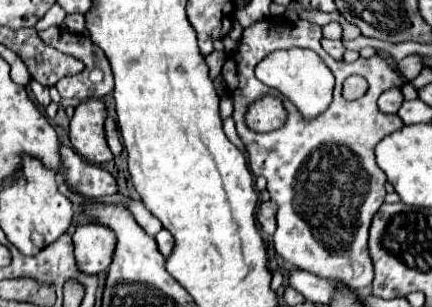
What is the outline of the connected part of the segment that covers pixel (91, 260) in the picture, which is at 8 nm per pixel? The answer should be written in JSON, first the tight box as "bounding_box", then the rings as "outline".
{"bounding_box":[73,222,115,274],"outline":[[[97,222],[77,226],[73,234],[77,266],[85,274],[99,274],[107,270],[113,258],[115,242],[115,234]]]}

